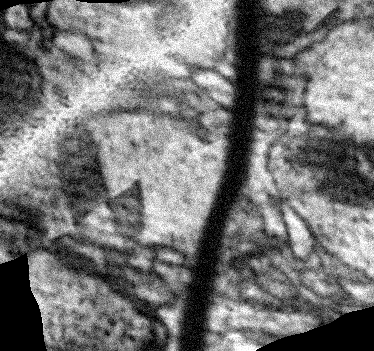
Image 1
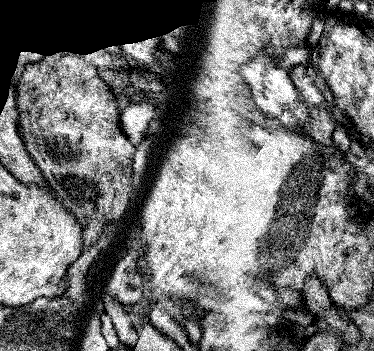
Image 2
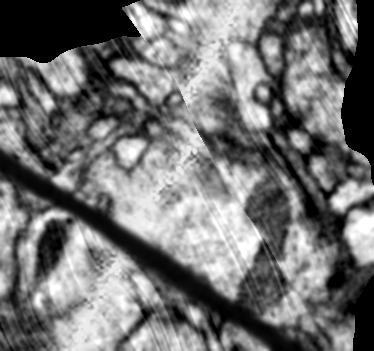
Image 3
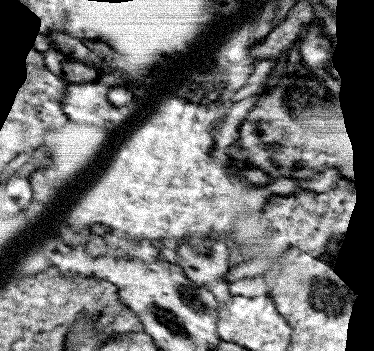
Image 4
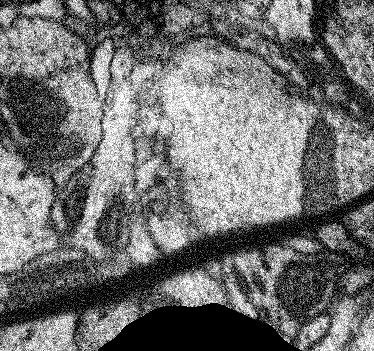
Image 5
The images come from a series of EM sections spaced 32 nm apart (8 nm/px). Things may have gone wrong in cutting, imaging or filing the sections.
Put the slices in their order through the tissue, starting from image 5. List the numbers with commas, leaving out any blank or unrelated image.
5, 1, 2, 4, 3

